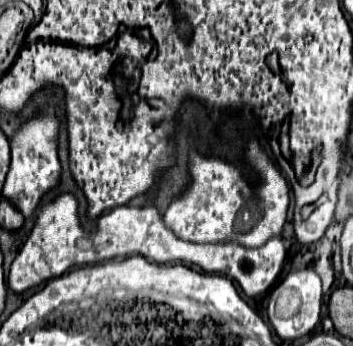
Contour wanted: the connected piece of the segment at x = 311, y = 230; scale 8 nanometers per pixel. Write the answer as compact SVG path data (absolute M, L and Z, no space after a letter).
M327 201L319 205L307 219L303 215L295 215L295 235L299 243L309 245L313 241L319 241L333 219L333 209L335 209L335 201Z

